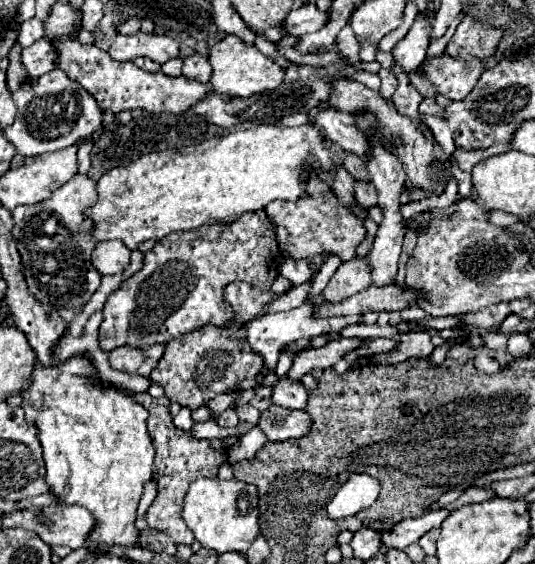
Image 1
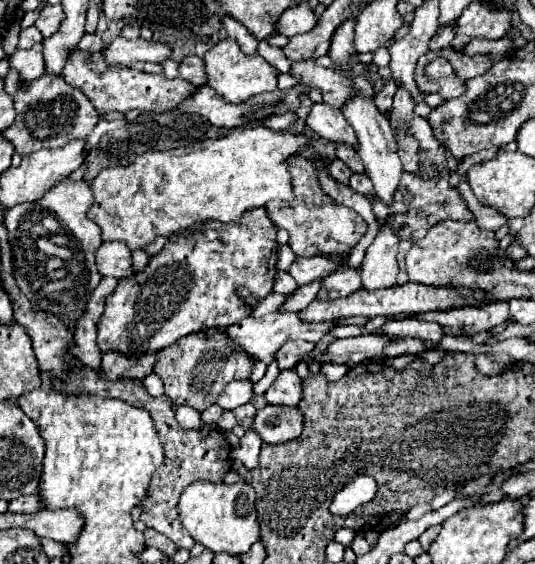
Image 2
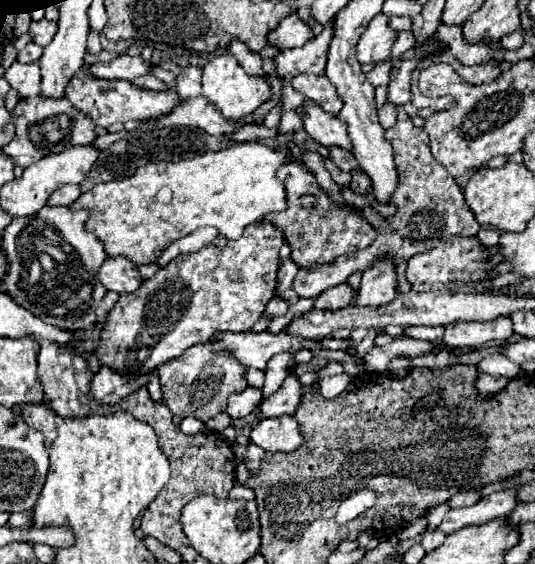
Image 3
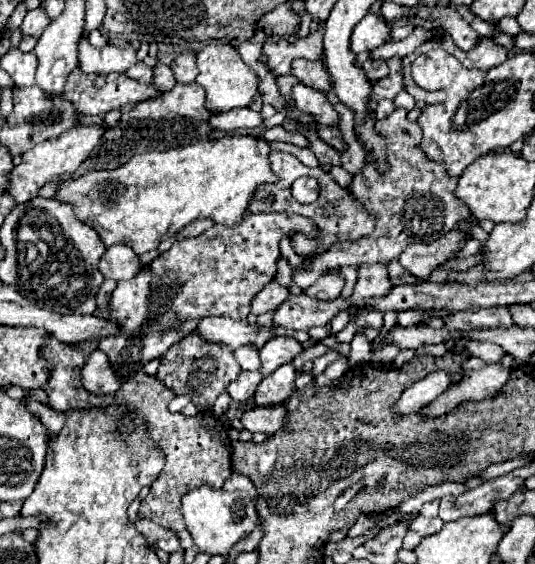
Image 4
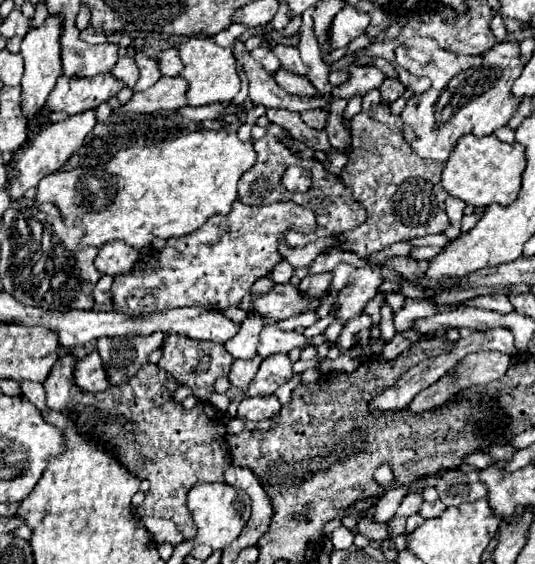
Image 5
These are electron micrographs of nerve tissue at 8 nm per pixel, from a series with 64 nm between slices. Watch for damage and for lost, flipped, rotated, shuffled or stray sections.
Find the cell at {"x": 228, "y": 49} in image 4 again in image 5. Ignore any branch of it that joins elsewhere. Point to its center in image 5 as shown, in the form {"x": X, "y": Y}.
{"x": 211, "y": 69}

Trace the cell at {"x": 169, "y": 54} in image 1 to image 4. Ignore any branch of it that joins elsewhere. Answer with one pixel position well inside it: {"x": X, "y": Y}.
{"x": 112, "y": 60}

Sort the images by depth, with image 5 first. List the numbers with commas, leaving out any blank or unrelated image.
5, 4, 3, 2, 1

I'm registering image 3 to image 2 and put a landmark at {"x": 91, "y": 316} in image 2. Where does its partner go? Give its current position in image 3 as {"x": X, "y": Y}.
{"x": 94, "y": 329}

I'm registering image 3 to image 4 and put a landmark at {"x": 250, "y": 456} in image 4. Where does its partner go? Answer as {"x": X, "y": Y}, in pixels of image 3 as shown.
{"x": 253, "y": 468}

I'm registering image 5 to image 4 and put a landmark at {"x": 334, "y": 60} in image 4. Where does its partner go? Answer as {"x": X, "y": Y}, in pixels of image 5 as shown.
{"x": 322, "y": 49}

